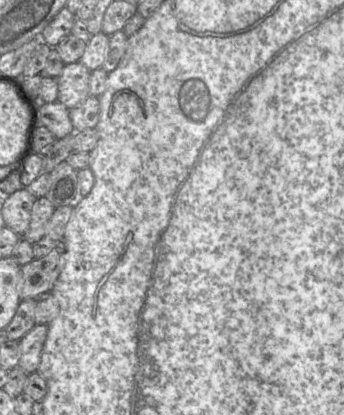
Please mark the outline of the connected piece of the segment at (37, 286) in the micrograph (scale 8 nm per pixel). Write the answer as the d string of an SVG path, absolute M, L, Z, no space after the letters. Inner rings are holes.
M63 239L57 241L49 253L35 258L20 268L20 301L37 299L51 292L61 270L65 253Z

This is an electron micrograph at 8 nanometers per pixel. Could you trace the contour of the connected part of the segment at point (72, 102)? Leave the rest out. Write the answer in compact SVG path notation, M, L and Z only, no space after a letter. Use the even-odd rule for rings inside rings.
M80 61L65 64L58 81L58 102L72 109L81 104L89 94L91 71Z

